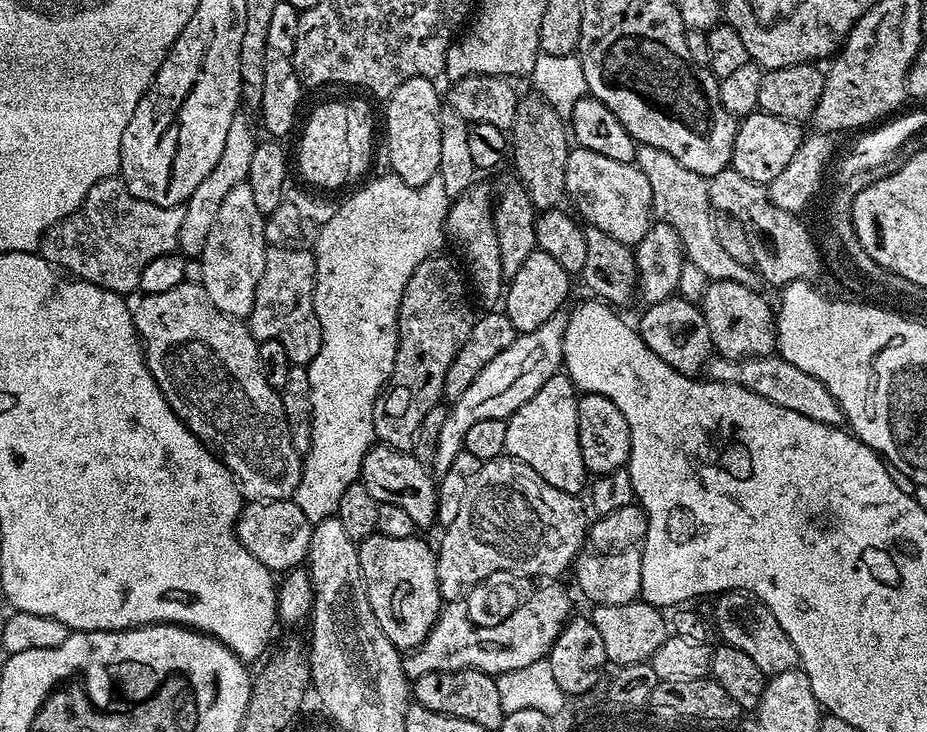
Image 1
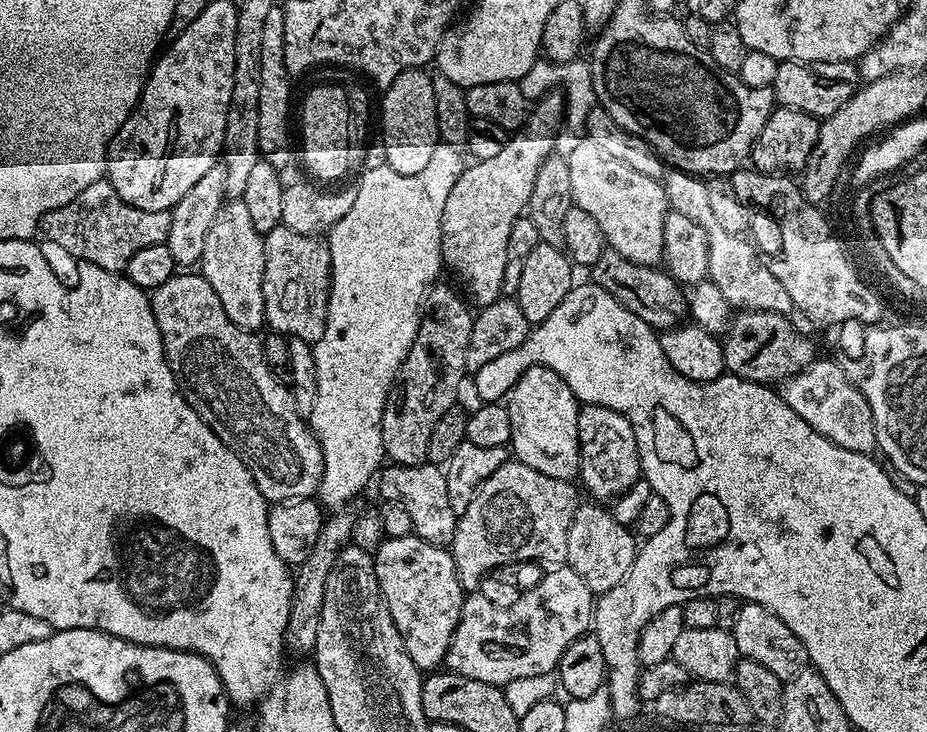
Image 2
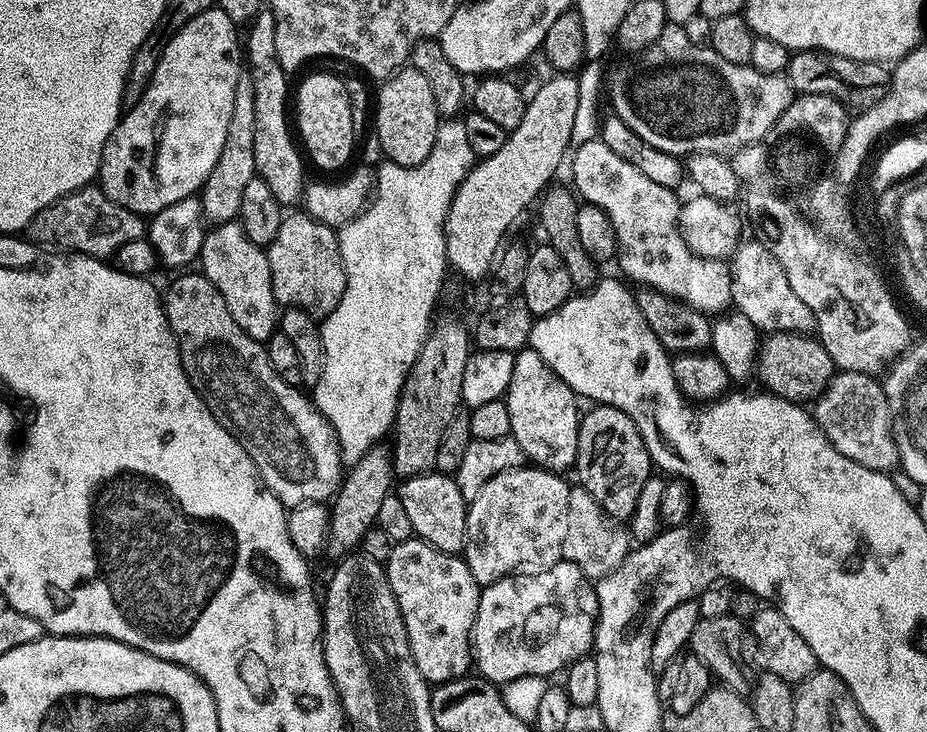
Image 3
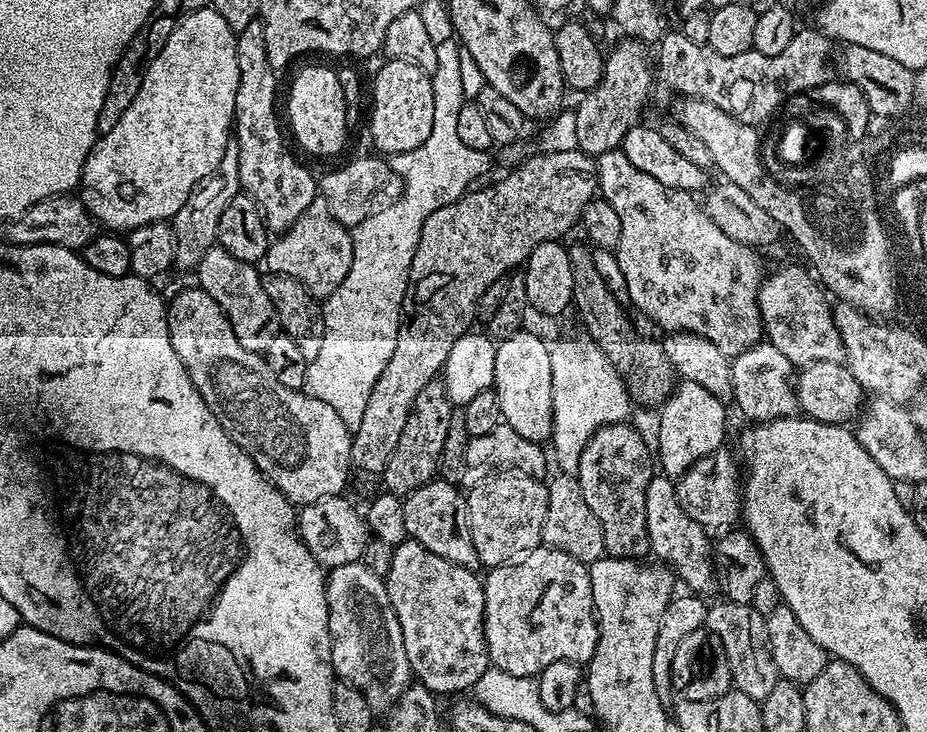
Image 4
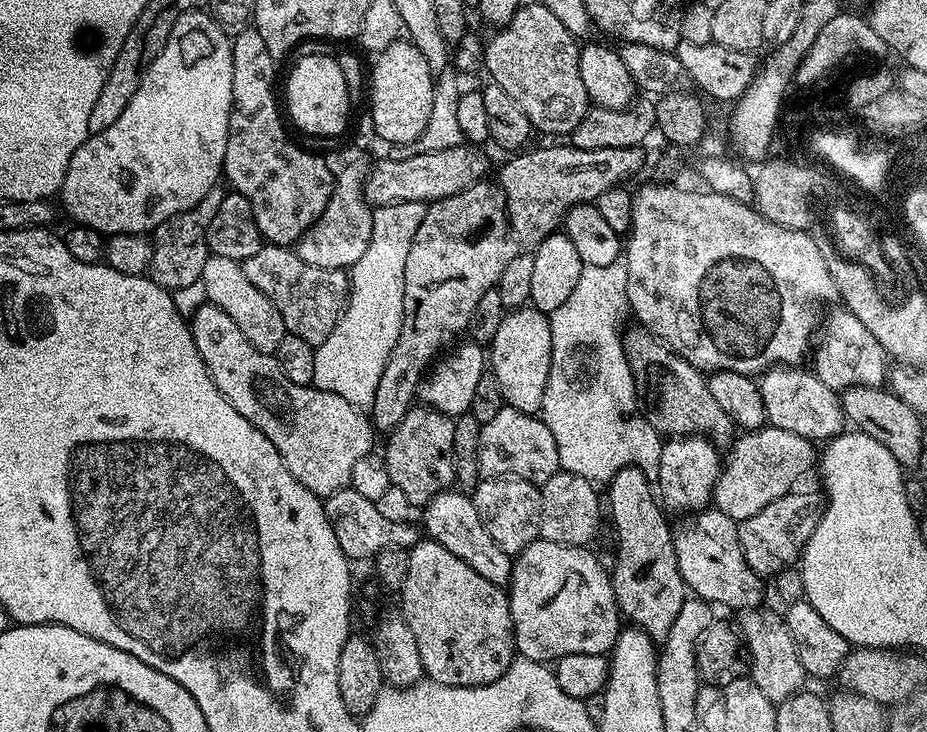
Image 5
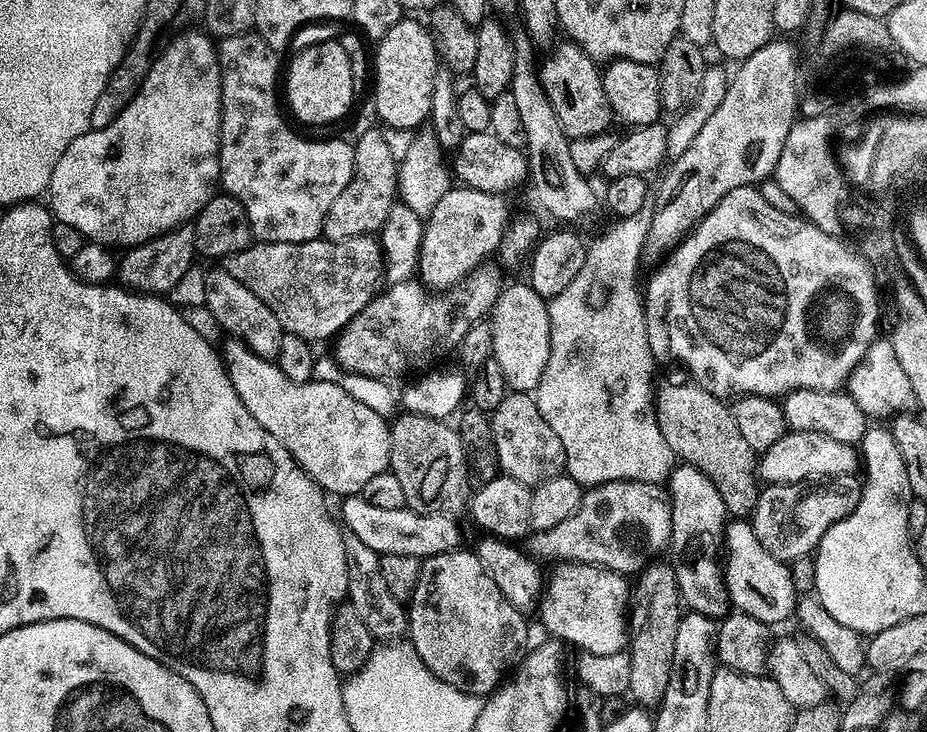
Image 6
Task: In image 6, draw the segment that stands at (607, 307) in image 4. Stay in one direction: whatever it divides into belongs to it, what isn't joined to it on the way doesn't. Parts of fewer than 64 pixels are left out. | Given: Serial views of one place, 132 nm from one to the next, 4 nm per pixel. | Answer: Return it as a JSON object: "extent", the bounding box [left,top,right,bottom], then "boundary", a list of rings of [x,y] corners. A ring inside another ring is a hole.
{"extent":[654,382,758,518],"boundary":[[[694,382],[668,384],[654,392],[658,430],[683,463],[693,464],[718,486],[729,517],[744,518],[756,507],[758,456],[750,450],[732,417],[732,409],[721,397],[710,394]]]}

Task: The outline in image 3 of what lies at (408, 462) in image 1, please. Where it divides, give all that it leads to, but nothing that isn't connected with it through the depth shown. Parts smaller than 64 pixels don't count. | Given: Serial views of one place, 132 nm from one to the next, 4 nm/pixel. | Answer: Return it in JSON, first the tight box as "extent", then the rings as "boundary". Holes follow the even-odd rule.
{"extent":[398,471,468,554],"boundary":[[[431,471],[423,476],[409,476],[398,484],[398,495],[410,518],[413,533],[438,550],[453,554],[463,553],[468,504],[462,498],[460,488],[451,475]]]}

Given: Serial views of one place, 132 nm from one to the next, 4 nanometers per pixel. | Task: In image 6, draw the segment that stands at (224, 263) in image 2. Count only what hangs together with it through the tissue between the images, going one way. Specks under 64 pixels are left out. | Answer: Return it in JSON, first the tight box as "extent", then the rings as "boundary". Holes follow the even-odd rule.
{"extent":[203,266,284,358],"boundary":[[[212,266],[212,269],[204,276],[204,300],[203,307],[214,314],[216,321],[220,323],[221,329],[229,337],[241,340],[242,343],[254,354],[275,358],[278,354],[278,345],[284,337],[284,327],[278,322],[274,310],[254,294],[254,290],[246,290],[234,274],[227,272],[222,266]]]}

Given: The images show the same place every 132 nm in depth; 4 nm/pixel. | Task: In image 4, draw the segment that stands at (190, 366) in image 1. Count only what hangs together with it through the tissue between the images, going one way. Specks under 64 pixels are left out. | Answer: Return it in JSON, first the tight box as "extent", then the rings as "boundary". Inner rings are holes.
{"extent":[167,288,354,506],"boundary":[[[204,288],[182,289],[170,300],[167,309],[174,346],[196,352],[224,407],[223,415],[228,415],[276,467],[276,487],[300,506],[341,495],[348,484],[348,471],[354,468],[353,429],[338,416],[338,410],[301,389],[282,386],[282,382],[274,378],[267,359],[261,353],[246,350],[246,346],[238,342],[228,315]]]}

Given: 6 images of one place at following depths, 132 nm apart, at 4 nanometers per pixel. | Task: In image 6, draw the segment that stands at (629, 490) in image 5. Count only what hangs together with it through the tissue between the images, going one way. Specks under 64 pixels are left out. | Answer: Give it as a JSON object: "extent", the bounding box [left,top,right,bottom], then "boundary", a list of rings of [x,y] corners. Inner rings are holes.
{"extent":[628,558,682,709],"boundary":[[[656,558],[644,565],[630,588],[628,614],[628,647],[630,658],[630,686],[628,692],[637,705],[655,709],[670,686],[670,670],[674,666],[674,642],[678,635],[678,622],[682,615],[682,601],[678,578],[667,559]]]}

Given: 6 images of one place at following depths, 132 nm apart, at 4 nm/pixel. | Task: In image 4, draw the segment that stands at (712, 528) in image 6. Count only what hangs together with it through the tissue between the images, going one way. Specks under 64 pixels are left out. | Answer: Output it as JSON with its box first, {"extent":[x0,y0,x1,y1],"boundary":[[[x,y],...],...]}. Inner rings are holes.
{"extent":[654,380,728,478],"boundary":[[[680,380],[672,389],[672,393],[666,397],[660,412],[660,425],[656,428],[656,444],[654,440],[654,452],[658,457],[658,468],[665,476],[679,478],[698,462],[698,458],[706,458],[706,454],[717,452],[725,443],[724,431],[728,428],[728,412],[725,401],[719,400],[706,386],[698,386],[698,382]]]}

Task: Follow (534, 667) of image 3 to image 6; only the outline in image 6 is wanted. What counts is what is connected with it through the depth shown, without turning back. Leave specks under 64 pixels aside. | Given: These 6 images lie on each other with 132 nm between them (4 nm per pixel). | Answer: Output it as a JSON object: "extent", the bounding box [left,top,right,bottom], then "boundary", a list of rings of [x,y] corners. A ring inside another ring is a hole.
{"extent":[538,560,629,654],"boundary":[[[573,560],[557,563],[553,568],[556,569],[552,573],[547,573],[538,605],[547,635],[569,645],[577,644],[580,652],[618,654],[625,651],[629,642],[629,577],[597,564],[579,564]]]}

